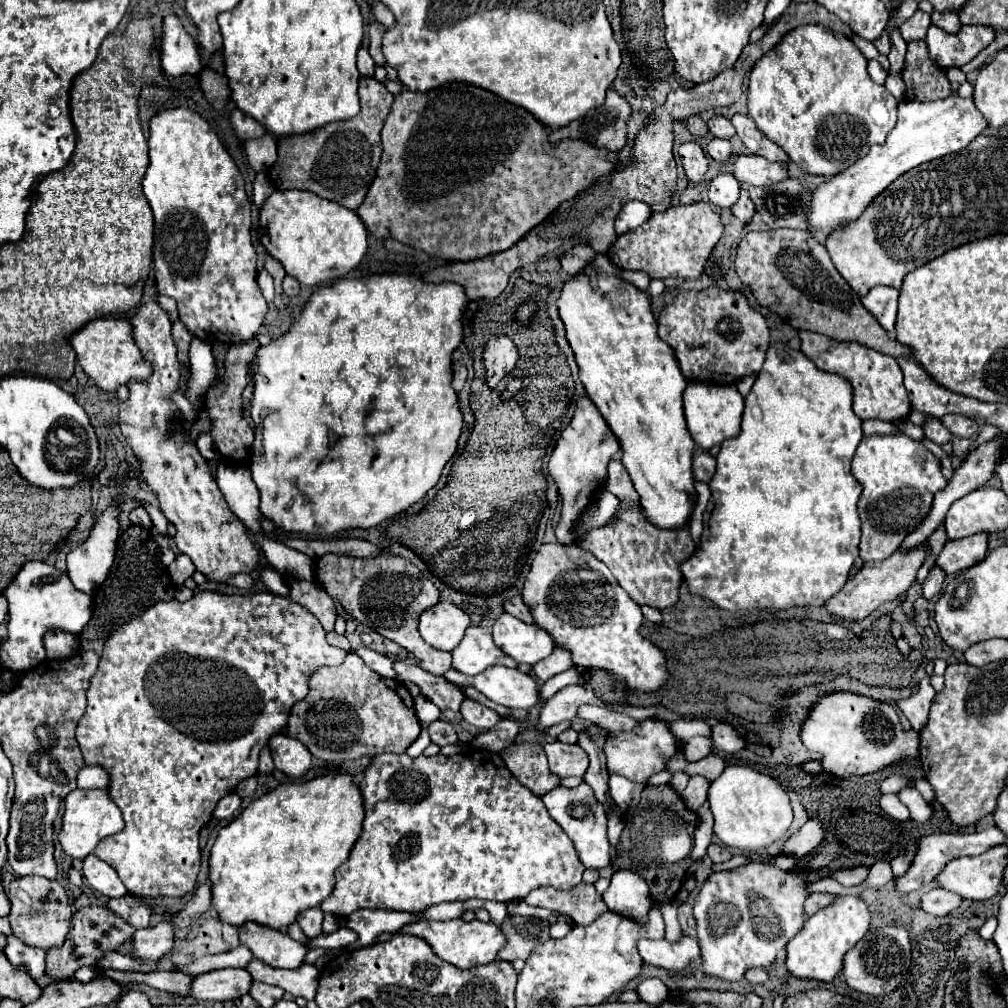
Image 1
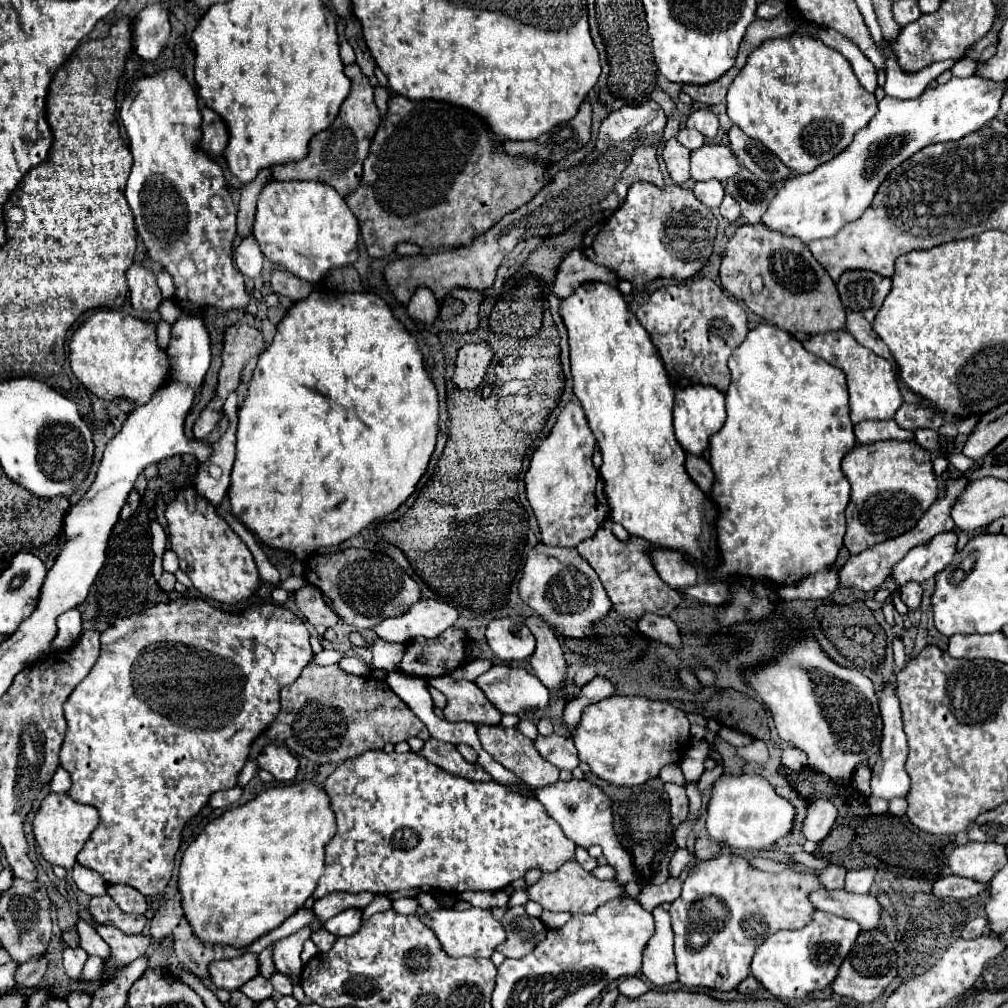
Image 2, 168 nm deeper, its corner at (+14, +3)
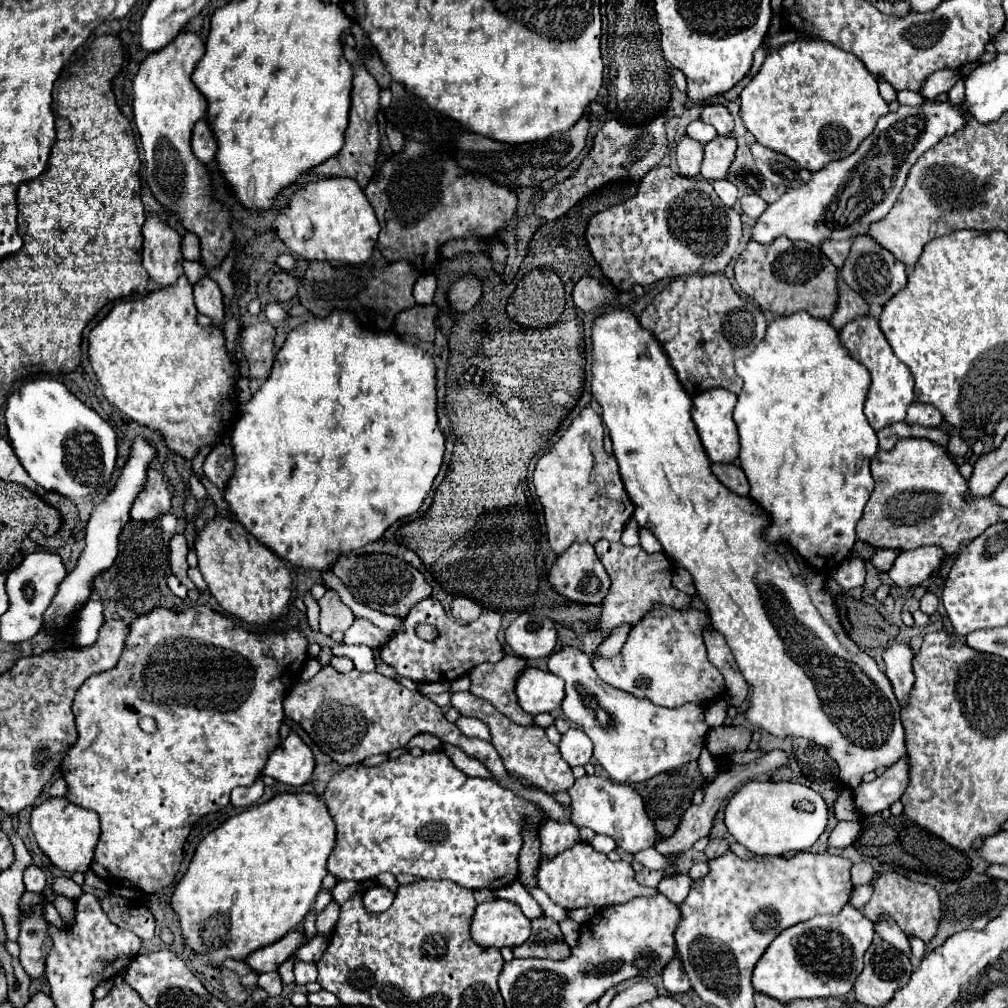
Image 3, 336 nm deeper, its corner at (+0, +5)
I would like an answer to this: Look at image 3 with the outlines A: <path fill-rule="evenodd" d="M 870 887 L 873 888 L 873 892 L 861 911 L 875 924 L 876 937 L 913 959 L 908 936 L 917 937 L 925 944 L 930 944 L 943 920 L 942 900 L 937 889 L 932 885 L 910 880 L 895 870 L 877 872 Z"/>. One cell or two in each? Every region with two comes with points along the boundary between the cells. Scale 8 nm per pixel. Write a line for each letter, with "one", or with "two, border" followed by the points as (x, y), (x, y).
A: two, border (875, 924), (886, 916), (892, 919), (907, 936)

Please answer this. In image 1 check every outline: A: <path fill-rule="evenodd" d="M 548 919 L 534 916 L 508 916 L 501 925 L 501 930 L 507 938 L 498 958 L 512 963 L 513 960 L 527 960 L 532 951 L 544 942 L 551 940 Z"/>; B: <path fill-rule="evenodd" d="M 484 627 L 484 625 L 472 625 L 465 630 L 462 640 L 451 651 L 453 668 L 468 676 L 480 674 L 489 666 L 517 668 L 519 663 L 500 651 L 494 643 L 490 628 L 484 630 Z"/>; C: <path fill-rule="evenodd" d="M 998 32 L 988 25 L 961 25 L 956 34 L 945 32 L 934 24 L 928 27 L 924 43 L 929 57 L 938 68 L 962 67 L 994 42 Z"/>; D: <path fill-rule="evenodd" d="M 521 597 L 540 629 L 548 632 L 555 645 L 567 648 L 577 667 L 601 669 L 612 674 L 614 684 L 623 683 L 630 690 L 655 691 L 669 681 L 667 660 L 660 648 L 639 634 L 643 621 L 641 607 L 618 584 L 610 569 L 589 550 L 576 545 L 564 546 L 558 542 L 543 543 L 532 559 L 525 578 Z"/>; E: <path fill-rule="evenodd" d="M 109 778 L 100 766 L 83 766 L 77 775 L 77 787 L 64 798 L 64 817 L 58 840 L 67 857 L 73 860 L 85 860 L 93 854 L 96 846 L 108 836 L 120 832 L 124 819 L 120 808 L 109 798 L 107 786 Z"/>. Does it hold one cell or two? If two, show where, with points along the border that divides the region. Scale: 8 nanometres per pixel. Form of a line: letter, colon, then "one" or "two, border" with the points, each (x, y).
A: one
B: one
C: one
D: one
E: two, border (77, 787), (81, 789), (106, 789)

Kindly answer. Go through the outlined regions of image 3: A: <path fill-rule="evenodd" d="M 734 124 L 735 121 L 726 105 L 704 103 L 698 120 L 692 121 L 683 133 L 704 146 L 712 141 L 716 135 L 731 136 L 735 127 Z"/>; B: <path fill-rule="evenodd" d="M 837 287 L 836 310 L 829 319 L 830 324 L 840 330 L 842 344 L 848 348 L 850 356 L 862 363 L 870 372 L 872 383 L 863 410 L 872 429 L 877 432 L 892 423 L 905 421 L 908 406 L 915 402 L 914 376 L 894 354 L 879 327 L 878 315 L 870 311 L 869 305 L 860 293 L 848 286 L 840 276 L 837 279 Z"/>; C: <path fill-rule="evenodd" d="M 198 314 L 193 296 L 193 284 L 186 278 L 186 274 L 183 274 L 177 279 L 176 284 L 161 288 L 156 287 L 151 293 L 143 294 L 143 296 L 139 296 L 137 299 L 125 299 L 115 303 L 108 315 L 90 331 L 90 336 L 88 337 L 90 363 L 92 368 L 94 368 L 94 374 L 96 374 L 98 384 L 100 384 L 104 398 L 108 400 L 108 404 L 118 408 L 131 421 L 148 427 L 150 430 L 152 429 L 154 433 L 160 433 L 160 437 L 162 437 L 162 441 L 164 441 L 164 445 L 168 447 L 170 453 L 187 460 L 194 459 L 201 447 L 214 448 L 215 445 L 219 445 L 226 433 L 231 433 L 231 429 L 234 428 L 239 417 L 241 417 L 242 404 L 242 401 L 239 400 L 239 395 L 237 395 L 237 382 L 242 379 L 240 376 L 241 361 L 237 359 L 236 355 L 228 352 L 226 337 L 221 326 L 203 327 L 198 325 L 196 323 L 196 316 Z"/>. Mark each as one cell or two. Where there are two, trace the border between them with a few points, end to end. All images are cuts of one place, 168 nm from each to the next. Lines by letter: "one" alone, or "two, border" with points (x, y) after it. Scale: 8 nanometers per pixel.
A: two, border (699, 119), (707, 122), (717, 134)
B: two, border (871, 312), (852, 318), (839, 329)
C: one

